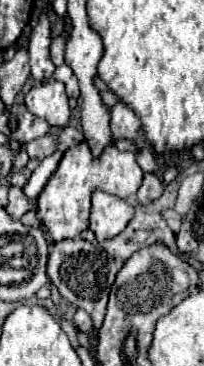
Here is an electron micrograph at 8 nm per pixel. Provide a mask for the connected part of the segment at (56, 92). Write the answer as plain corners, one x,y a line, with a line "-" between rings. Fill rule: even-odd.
47,81
33,87
25,95
25,107
35,117
45,119
51,127
67,127
71,117
65,85
59,81

